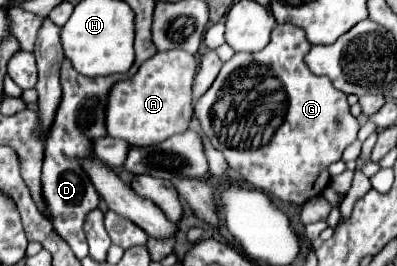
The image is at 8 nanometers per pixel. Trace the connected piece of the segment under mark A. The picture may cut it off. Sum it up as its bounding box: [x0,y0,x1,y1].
[107,50,197,146]

